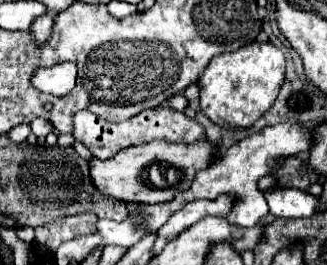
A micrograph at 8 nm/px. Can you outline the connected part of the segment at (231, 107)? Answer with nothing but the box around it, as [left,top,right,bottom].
[197,42,285,128]

